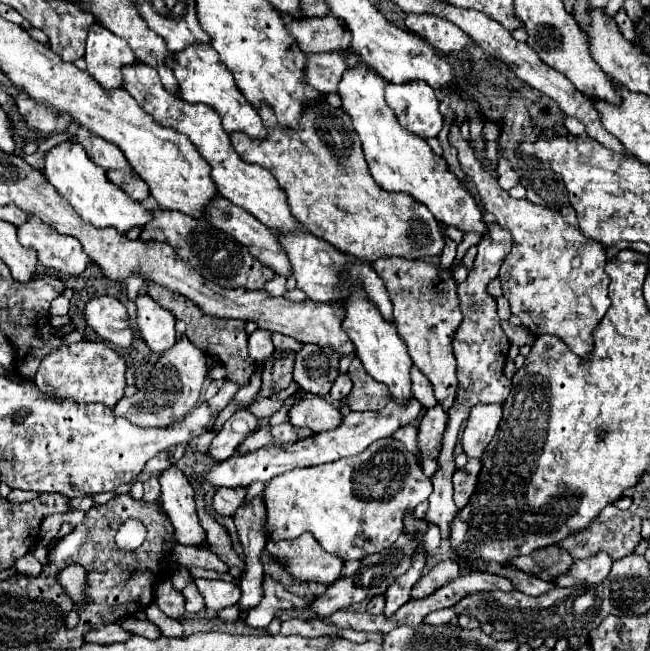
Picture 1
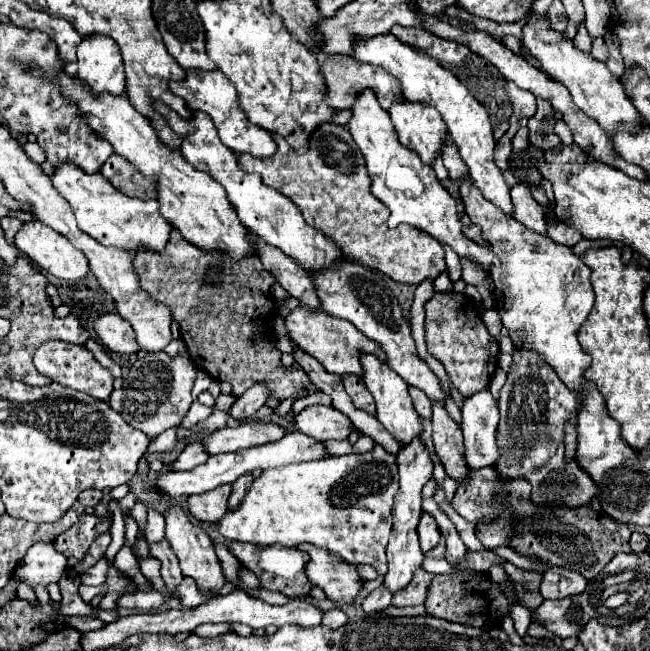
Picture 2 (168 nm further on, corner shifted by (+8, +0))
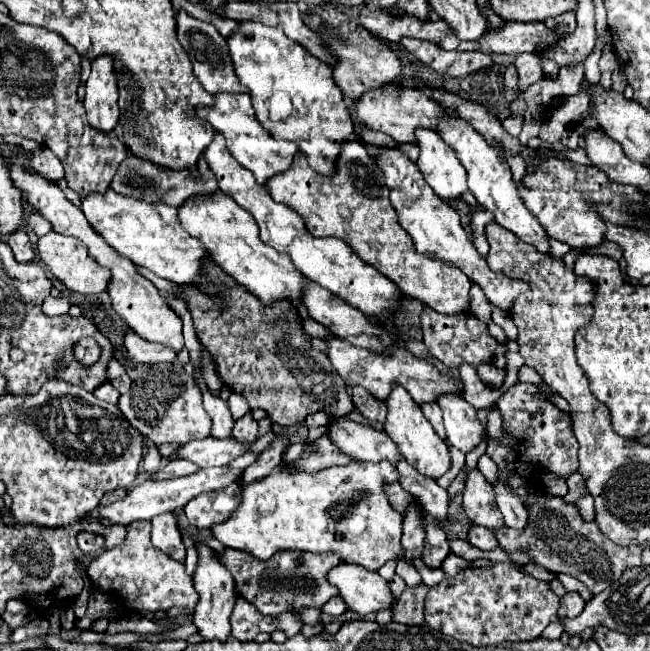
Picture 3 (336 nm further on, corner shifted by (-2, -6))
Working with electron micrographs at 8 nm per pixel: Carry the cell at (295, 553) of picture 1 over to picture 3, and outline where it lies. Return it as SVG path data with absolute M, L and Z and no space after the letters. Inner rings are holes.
M342 562L328 572L328 582L340 590L348 608L360 616L390 608L392 604L388 582L378 572L362 570L362 566Z

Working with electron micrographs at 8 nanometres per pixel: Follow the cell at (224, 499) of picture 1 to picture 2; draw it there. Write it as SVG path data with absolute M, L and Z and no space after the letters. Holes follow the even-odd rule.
M222 484L212 492L204 492L200 496L188 496L188 510L196 520L204 522L218 522L220 516L228 510L228 496L232 486Z

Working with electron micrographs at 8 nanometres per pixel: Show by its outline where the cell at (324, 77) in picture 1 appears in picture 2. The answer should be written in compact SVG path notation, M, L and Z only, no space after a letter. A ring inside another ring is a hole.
M330 56L330 58L322 64L322 72L324 72L326 84L328 84L326 100L328 100L328 104L330 104L332 108L336 108L336 110L352 110L354 98L356 98L360 92L364 92L366 88L370 88L370 90L376 94L380 106L382 106L386 112L390 110L390 106L392 106L394 102L404 100L402 90L400 90L400 82L398 82L392 74L384 72L384 68L380 68L380 66L364 64L364 62L360 62L360 60L356 60L356 58L350 58L350 56Z

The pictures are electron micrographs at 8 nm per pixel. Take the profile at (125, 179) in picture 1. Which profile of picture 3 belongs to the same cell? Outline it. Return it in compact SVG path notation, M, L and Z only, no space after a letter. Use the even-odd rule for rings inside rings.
M130 154L120 166L118 166L118 172L116 176L112 178L112 184L110 188L116 190L118 194L126 194L126 196L132 196L136 200L142 200L142 202L164 202L168 206L182 206L182 202L194 194L210 194L210 192L216 192L218 186L216 186L216 178L212 174L203 155L200 156L197 162L197 169L200 176L196 178L194 174L190 174L190 170L162 170L162 166L154 166L154 162L146 162L144 158L134 158L134 154Z

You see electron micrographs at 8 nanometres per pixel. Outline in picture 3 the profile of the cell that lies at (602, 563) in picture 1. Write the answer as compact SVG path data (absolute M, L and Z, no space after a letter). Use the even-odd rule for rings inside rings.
M566 592L560 598L560 608L558 608L558 616L568 616L574 618L578 616L586 606L586 600L580 596L580 592Z

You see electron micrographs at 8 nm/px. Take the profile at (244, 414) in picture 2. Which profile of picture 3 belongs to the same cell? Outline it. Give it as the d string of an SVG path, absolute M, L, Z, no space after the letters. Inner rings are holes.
M252 412L244 414L242 418L238 418L234 422L234 430L232 430L232 436L240 442L254 442L256 436L258 436L258 422L252 418Z

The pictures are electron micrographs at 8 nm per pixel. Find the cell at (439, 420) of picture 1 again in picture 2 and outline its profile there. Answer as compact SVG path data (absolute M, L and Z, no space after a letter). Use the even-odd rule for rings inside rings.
M414 440L412 444L408 444L408 448L400 448L398 456L398 478L400 478L400 490L394 498L394 508L392 508L392 516L394 516L394 524L392 524L392 536L386 548L386 556L388 556L388 574L384 576L384 584L390 592L398 592L402 590L410 580L412 574L420 568L424 554L420 550L418 544L418 534L416 534L416 526L418 520L422 516L422 488L424 484L432 478L432 460L430 454L426 450L426 446L422 444L422 440Z

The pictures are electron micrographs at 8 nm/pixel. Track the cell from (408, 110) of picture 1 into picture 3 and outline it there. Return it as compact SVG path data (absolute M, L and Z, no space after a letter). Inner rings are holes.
M420 128L414 132L420 148L420 156L416 160L424 180L432 186L432 190L444 198L454 200L460 198L466 186L466 168L458 162L458 156L434 130Z

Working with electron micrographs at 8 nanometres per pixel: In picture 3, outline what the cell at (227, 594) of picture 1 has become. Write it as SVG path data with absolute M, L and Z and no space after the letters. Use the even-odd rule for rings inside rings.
M148 520L134 522L134 526L128 526L124 544L112 550L104 550L100 556L96 556L90 562L86 574L96 586L100 586L114 598L114 602L124 614L156 612L166 610L170 606L196 608L198 604L198 592L194 590L192 578L186 574L184 566L152 546Z

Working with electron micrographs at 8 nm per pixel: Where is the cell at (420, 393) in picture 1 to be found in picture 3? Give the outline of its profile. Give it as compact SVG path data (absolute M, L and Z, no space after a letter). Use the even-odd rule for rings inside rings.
M426 402L426 406L420 406L422 408L422 412L424 412L424 416L430 420L430 424L434 426L434 430L436 430L436 434L440 436L440 438L444 438L444 422L442 422L442 410L440 410L440 406L436 404L436 402Z

